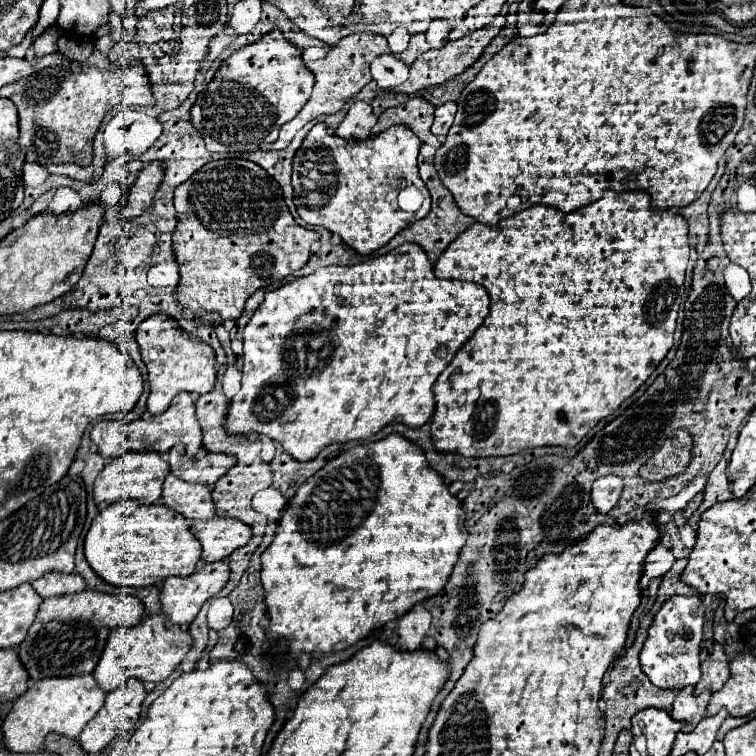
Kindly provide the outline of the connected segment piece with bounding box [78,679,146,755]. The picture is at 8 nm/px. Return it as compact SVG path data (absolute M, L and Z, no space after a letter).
M130 679L124 687L118 687L106 695L102 709L94 719L88 721L84 731L78 737L78 743L84 751L96 755L102 751L116 735L134 727L140 719L140 705L146 699L144 683Z

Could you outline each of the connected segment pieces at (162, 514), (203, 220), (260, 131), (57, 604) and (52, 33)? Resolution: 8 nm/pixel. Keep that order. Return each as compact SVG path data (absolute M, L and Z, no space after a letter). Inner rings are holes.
M116 501L108 507L104 507L96 519L92 521L92 527L88 529L86 543L84 543L84 555L90 563L90 567L106 581L120 587L148 587L164 581L170 575L190 575L196 571L196 565L200 561L200 541L190 533L190 519L184 519L184 515L172 511L170 507L164 507L164 503L152 503L152 505L140 505L140 501Z
M220 159L220 161L212 161L212 163L206 163L200 171L196 171L196 175L192 175L192 179L180 183L180 187L176 187L174 191L174 207L176 207L176 217L178 217L178 225L176 225L176 231L174 231L174 255L176 255L176 261L180 265L180 283L176 287L176 295L178 295L178 301L184 309L192 311L192 317L194 319L200 319L204 323L224 323L226 319L238 319L244 311L244 303L246 299L256 291L256 289L264 289L264 287L270 287L278 281L282 281L286 275L294 273L296 269L300 269L308 257L310 257L310 245L314 241L320 239L320 233L318 231L310 231L306 227L300 227L294 217L290 215L286 203L284 203L284 197L282 197L282 191L280 191L280 185L262 169L258 167L256 163L252 161L246 161L246 159Z
M276 27L220 65L206 91L198 95L190 117L208 151L250 153L262 143L276 141L280 127L300 111L312 87L314 75L306 69L302 51Z
M94 589L44 599L38 609L36 621L32 623L26 639L18 647L20 661L24 663L32 679L92 673L106 645L108 633L114 627L138 625L142 613L144 605L138 597L108 595Z
M52 27L46 35L40 35L40 37L34 41L34 45L32 45L34 55L38 57L38 55L48 55L48 53L54 53L54 51L56 51L54 43L56 43L56 39L58 39L58 37L60 37L60 31L58 31L56 27Z

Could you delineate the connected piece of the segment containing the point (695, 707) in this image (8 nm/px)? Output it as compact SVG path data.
M684 687L678 695L676 695L676 701L672 703L672 711L670 711L672 719L678 719L678 721L686 721L696 725L704 715L706 715L706 709L698 705L698 697L694 695L694 687Z

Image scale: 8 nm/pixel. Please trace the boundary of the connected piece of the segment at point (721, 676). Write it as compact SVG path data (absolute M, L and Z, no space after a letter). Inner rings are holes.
M714 643L712 653L708 653L702 659L702 679L696 685L696 695L700 695L702 691L718 691L724 687L724 683L730 677L730 669L728 669L728 657L726 651L720 643Z

